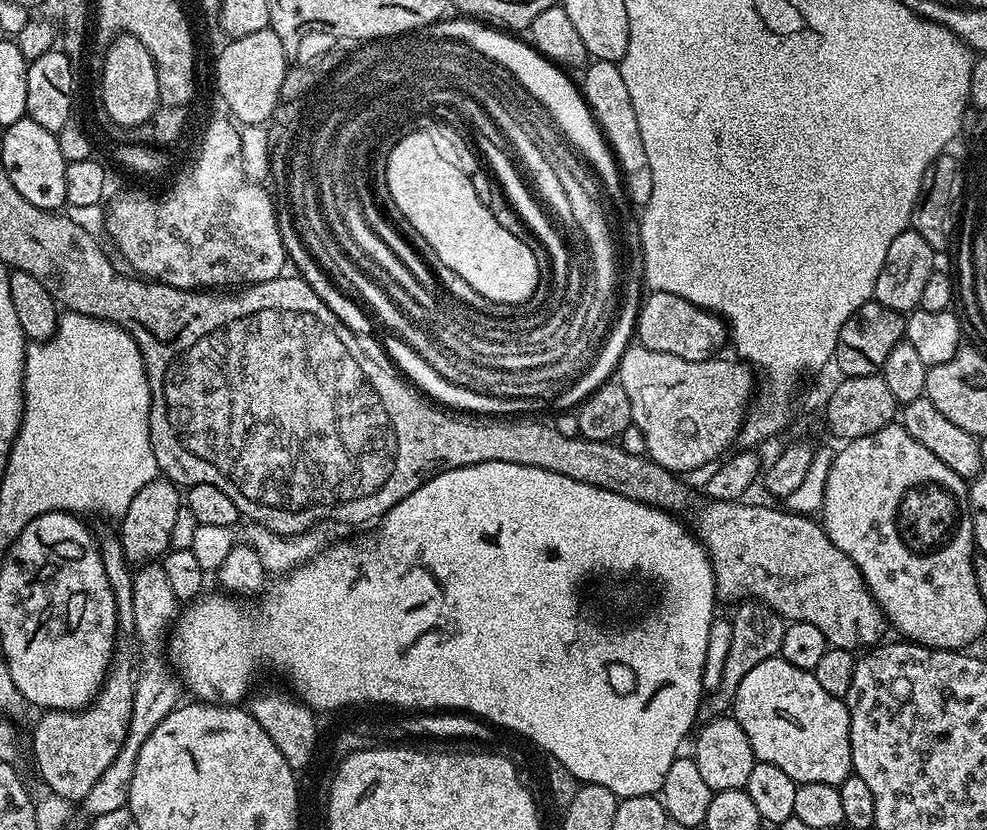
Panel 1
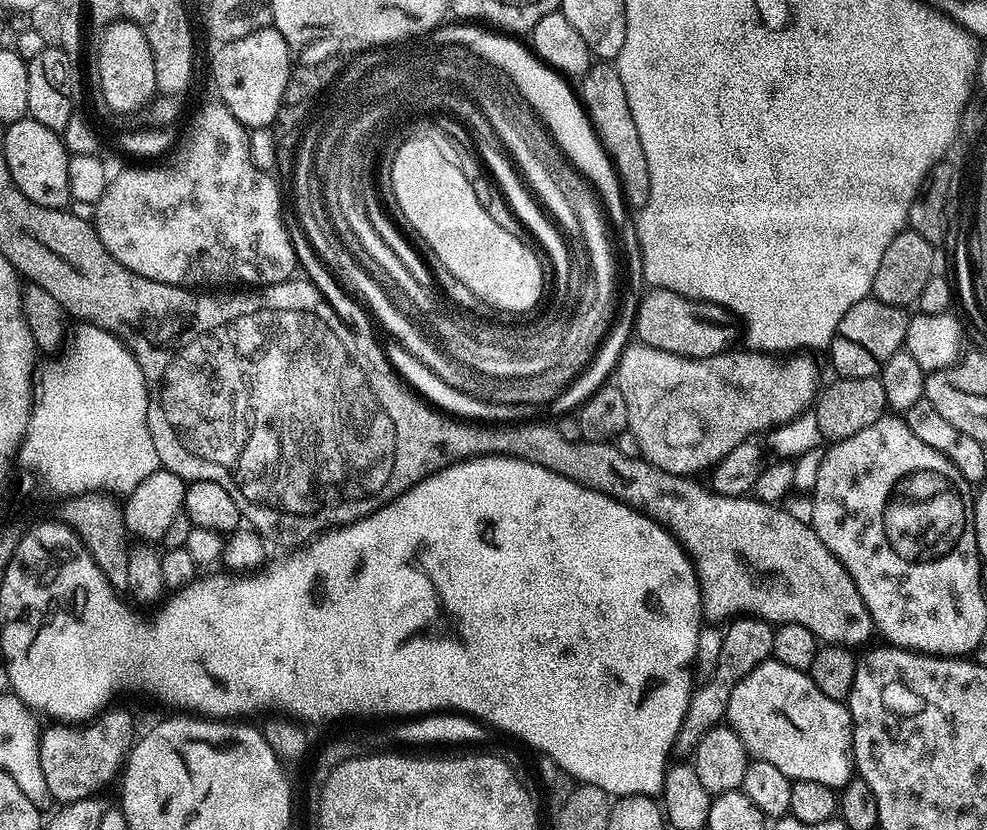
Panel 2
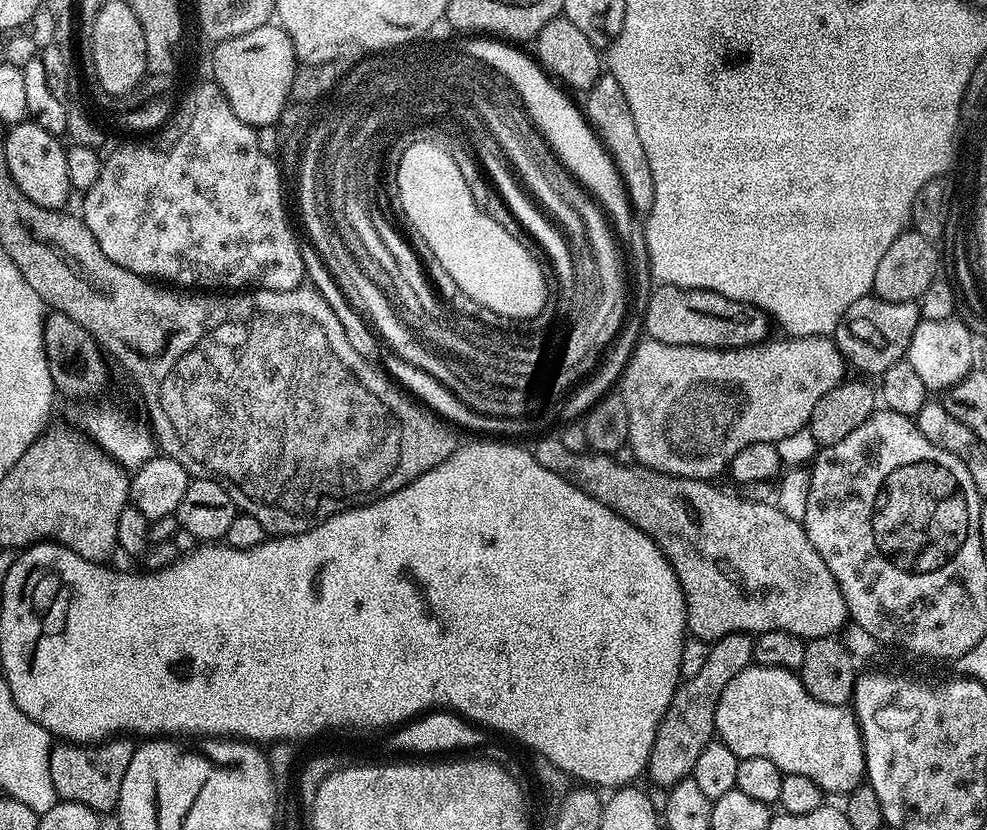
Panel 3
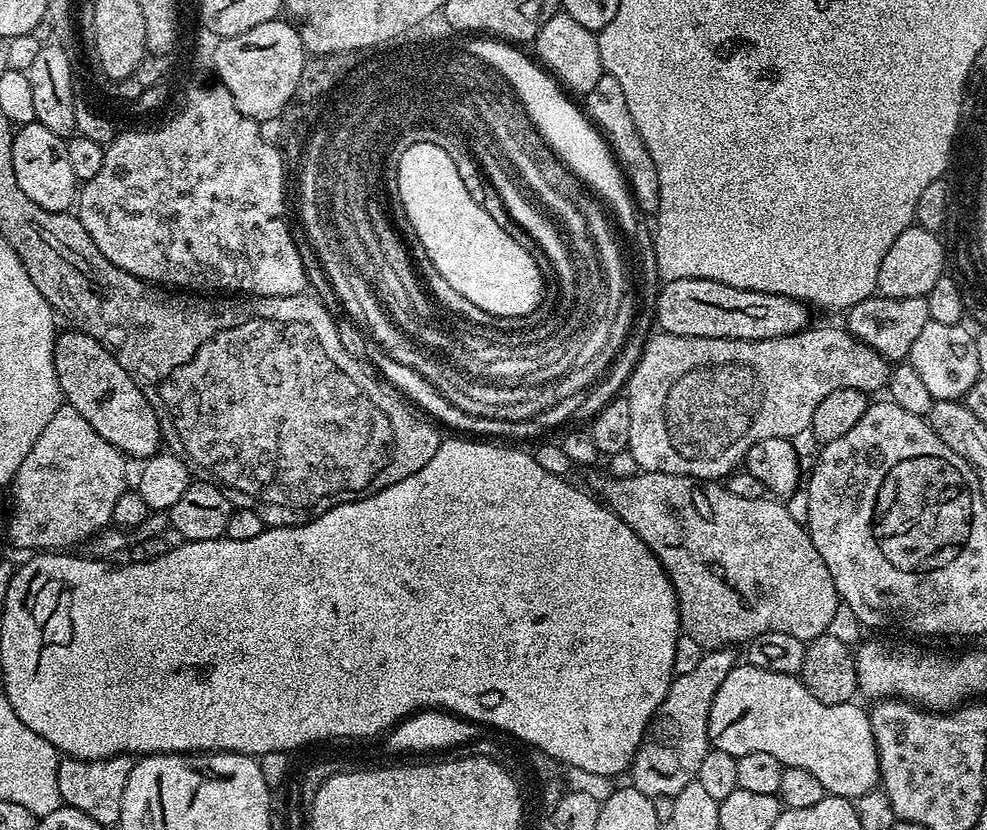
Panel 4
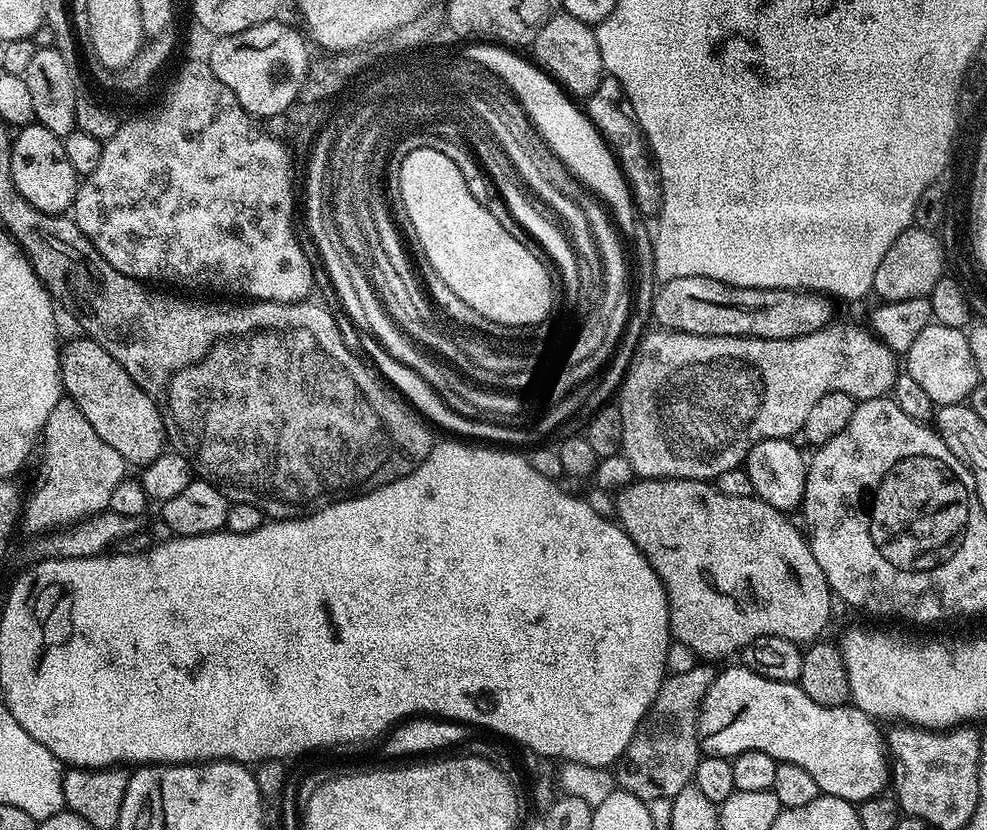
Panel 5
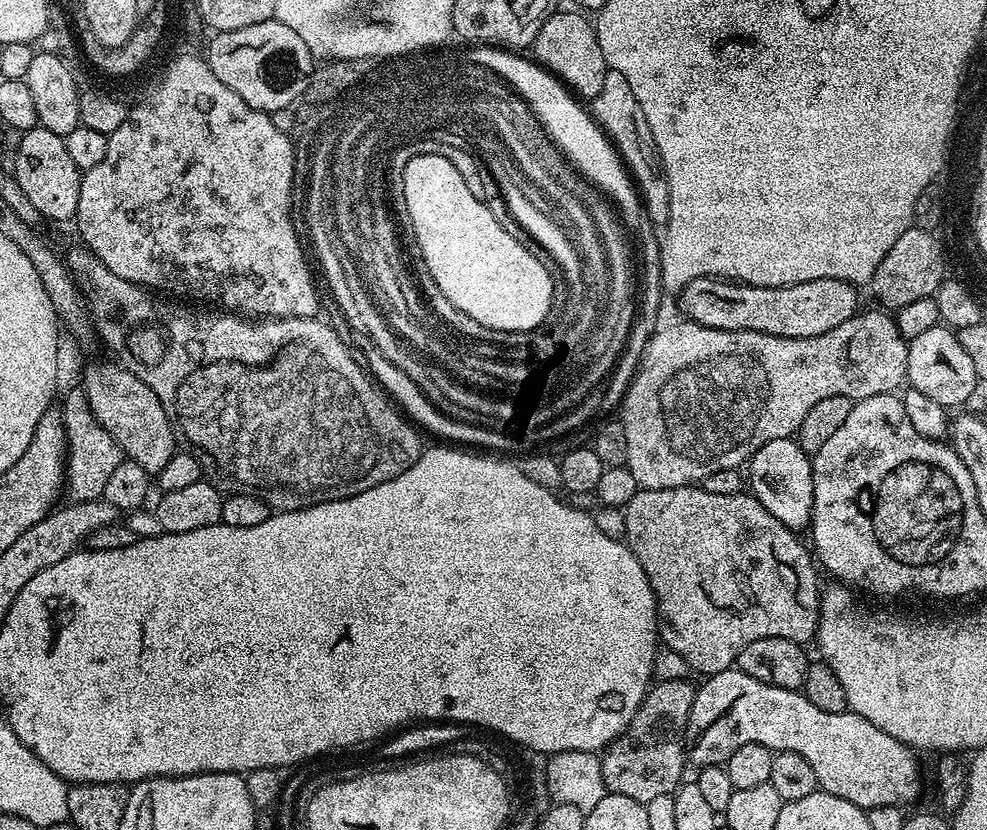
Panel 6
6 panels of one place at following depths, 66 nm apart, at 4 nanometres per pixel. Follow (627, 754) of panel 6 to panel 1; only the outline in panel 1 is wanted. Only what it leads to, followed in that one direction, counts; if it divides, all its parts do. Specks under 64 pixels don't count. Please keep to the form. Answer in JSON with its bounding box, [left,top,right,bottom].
[706,602,786,714]

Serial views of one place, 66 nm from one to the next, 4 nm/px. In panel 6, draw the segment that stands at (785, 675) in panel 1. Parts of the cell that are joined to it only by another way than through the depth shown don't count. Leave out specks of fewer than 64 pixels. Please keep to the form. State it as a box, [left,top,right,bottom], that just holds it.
[686,666,920,810]

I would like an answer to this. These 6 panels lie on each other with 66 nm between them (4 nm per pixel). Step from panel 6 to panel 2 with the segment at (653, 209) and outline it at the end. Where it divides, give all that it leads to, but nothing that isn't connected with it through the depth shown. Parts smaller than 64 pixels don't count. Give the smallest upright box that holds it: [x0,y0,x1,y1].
[579,63,650,210]

